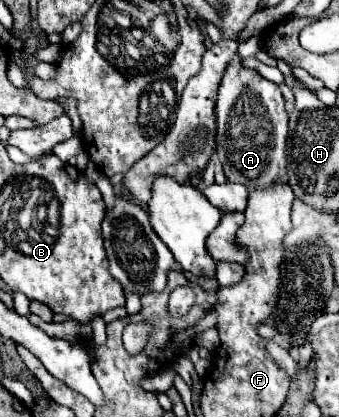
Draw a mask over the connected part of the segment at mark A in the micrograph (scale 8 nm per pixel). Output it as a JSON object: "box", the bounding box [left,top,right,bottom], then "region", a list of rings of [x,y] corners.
{"box":[217,54,289,188],"region":[[[235,54],[219,84],[217,96],[217,156],[229,182],[255,188],[271,184],[277,176],[287,180],[287,124],[289,116],[279,86],[265,80],[255,68],[243,68],[241,56]]]}

